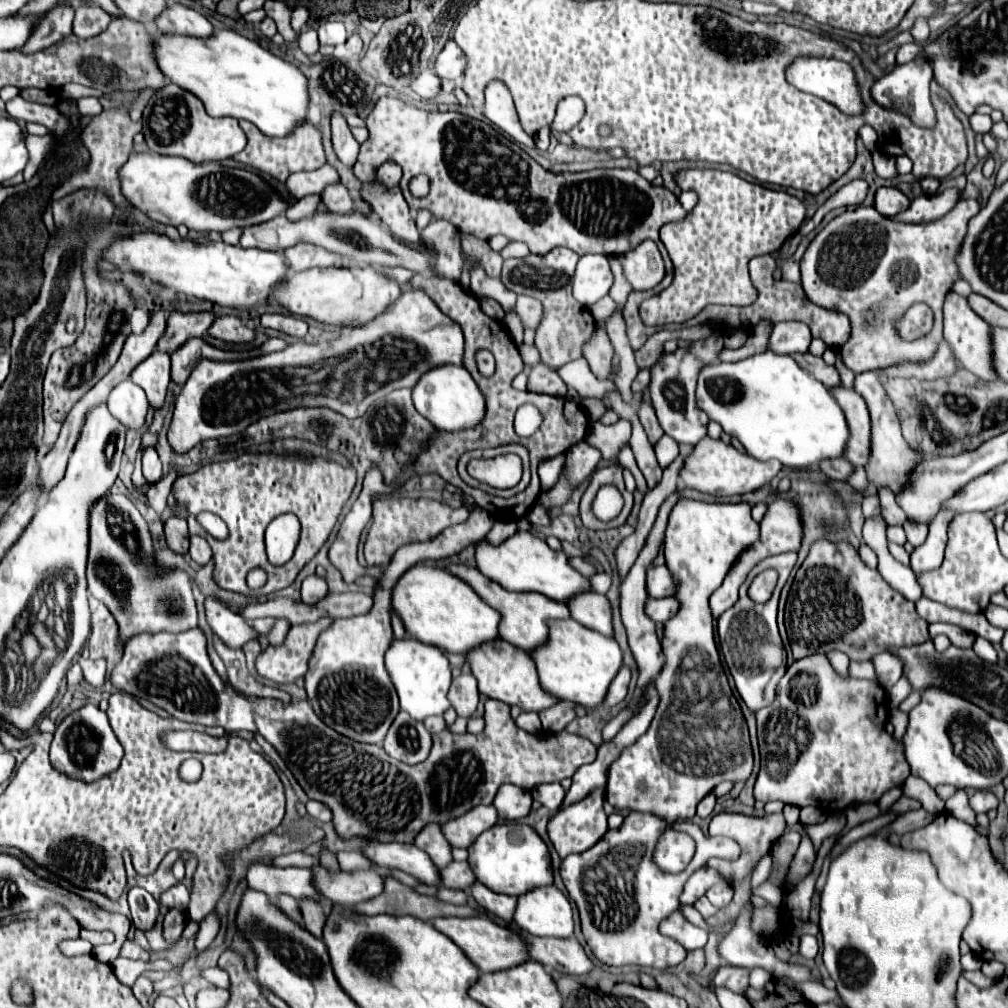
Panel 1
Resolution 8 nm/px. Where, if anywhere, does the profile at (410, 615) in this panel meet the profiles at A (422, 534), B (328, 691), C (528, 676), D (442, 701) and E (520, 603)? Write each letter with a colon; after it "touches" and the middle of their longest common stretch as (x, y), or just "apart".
A: apart
B: touches (398, 578)
C: touches (481, 644)
D: touches (426, 643)
E: touches (479, 596)

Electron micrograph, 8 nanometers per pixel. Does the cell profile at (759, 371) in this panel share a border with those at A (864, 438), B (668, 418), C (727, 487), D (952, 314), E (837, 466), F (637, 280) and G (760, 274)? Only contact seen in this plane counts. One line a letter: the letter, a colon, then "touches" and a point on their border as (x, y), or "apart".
A: touches (844, 417)
B: touches (695, 391)
C: touches (767, 459)
D: apart
E: touches (828, 458)
F: apart
G: apart

